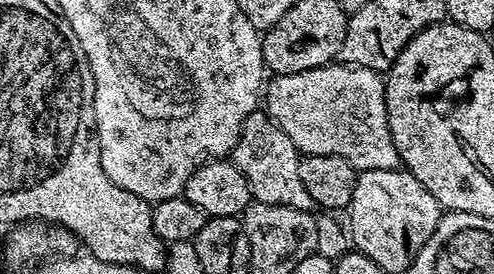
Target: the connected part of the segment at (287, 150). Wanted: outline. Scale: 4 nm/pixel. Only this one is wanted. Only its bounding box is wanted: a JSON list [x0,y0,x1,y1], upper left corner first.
[229,111,316,211]

